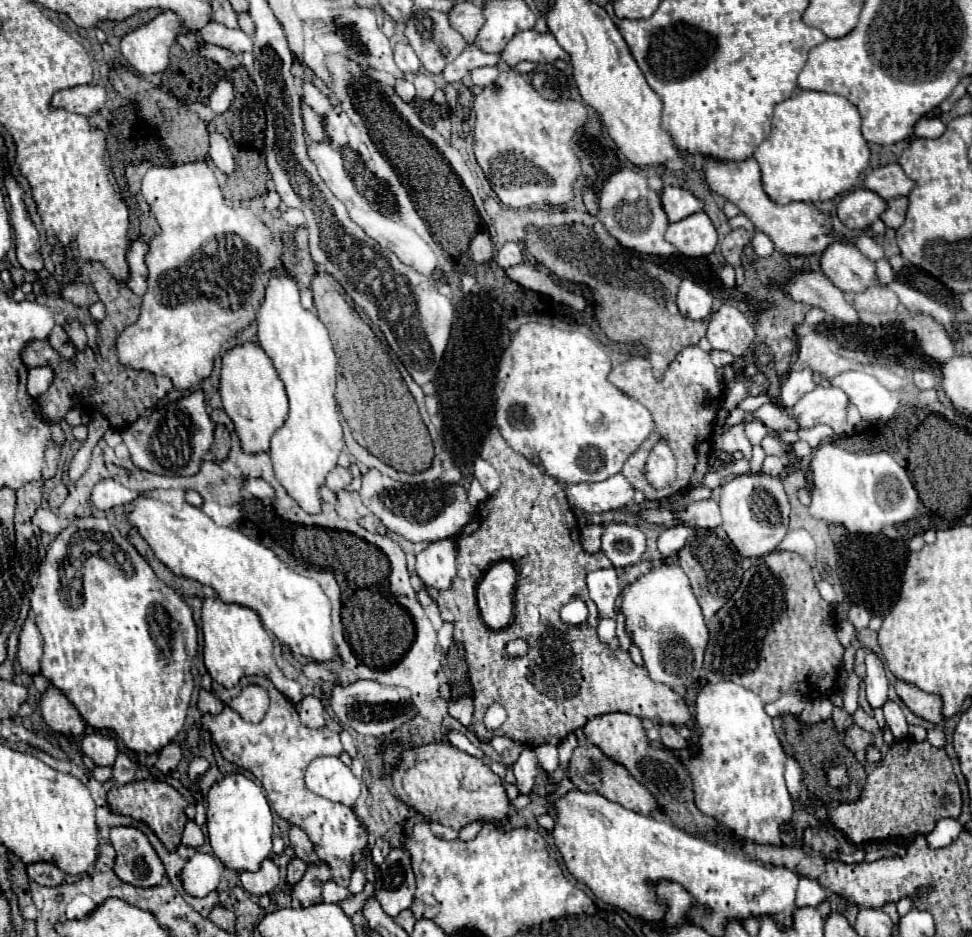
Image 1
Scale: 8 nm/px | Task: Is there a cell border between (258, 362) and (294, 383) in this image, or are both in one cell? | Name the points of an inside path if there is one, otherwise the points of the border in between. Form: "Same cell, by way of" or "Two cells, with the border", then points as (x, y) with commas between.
Two cells, with the border (258, 343), (271, 357), (285, 385), (288, 396), (288, 414), (285, 423), (275, 430), (268, 452)

